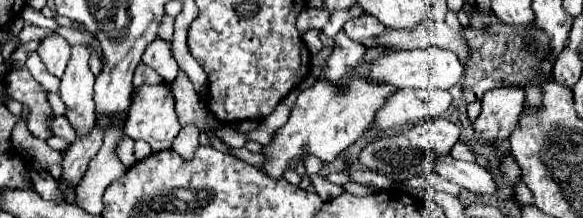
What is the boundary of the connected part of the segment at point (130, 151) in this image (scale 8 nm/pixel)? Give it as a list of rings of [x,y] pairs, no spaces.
[[[123,135],[123,137],[119,139],[119,145],[117,145],[115,153],[117,153],[117,157],[119,157],[119,161],[121,161],[123,165],[129,165],[129,167],[131,167],[131,165],[137,161],[137,159],[135,159],[133,139],[127,137],[127,135]]]

